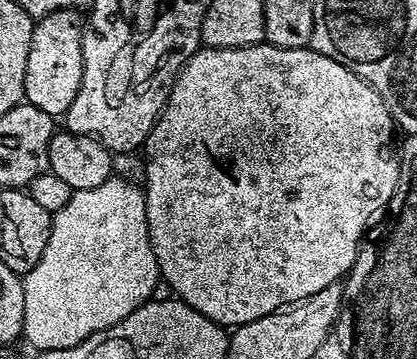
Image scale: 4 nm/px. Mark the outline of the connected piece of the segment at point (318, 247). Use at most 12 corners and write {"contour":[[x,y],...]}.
{"contour":[[203,46],[145,141],[163,284],[227,329],[345,280],[380,93]]}

